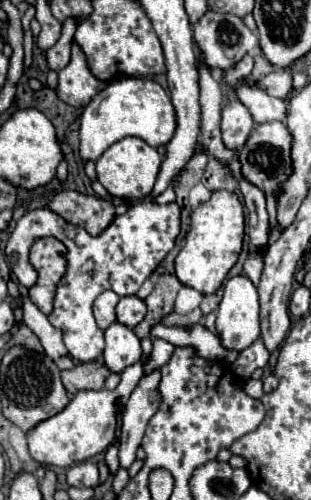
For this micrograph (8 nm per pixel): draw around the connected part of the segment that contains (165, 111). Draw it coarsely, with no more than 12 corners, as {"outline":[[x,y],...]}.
{"outline":[[110,80],[80,116],[80,156],[126,136],[152,148],[176,130],[164,88]]}

